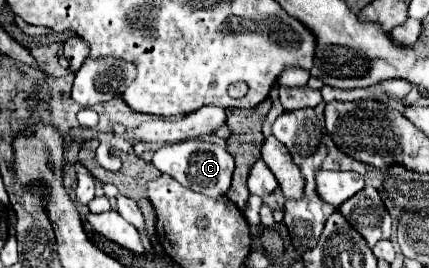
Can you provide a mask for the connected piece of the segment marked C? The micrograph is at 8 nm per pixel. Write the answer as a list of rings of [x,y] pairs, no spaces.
[[[183,140],[183,142],[175,142],[175,144],[167,144],[159,148],[153,156],[153,166],[173,176],[179,184],[195,192],[201,192],[205,196],[217,198],[217,196],[227,194],[235,162],[233,162],[233,156],[223,146],[211,144],[205,140]]]

